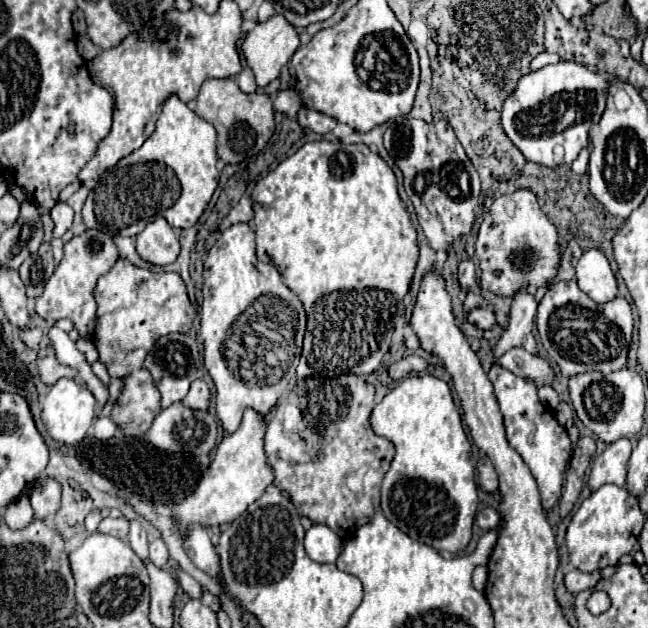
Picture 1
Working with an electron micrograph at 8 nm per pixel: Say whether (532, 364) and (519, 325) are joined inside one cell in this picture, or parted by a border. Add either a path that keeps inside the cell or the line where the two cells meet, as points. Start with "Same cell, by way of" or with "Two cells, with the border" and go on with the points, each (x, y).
Two cells, with the border (497, 360), (502, 355), (504, 355), (506, 351), (509, 351), (514, 347), (523, 347), (526, 351), (529, 351), (531, 354), (534, 355), (540, 354)

